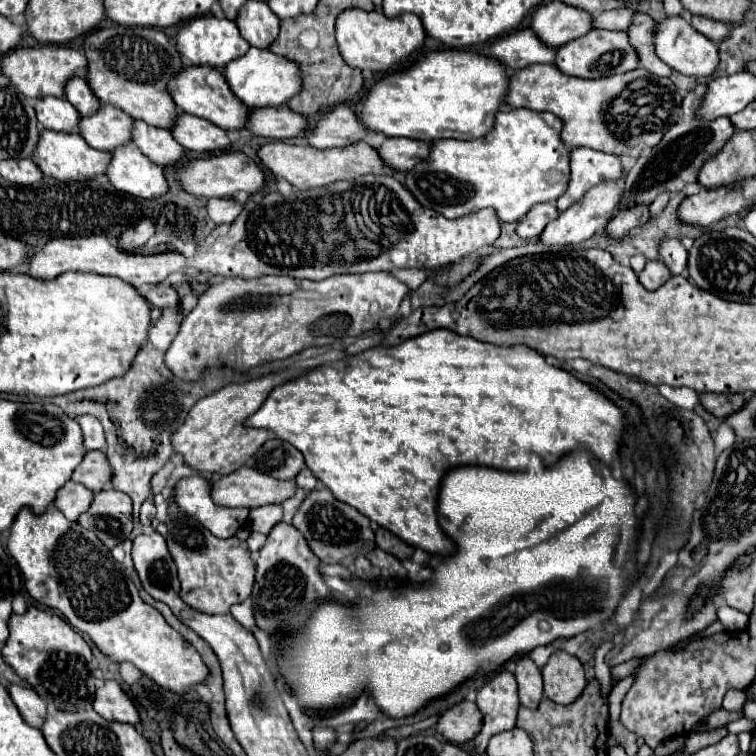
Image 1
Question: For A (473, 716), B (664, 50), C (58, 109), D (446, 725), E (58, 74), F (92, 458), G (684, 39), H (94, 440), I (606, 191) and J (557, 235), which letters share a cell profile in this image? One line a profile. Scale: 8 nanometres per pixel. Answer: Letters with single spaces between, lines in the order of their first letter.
A D
B G
C
E
F
H
I J

